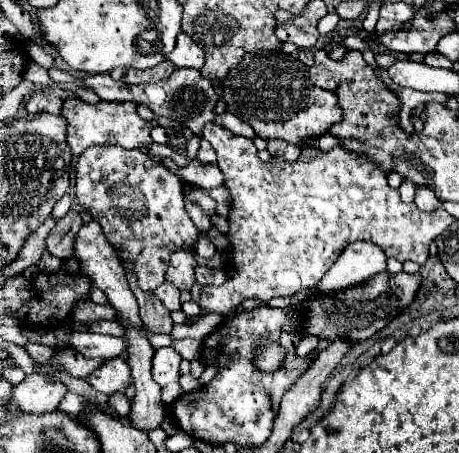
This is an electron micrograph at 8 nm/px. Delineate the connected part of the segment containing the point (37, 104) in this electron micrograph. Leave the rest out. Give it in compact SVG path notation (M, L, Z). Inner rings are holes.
M37 91L29 101L27 101L27 111L29 113L41 113L47 111L51 115L61 115L61 99L53 93L45 93L45 91Z

